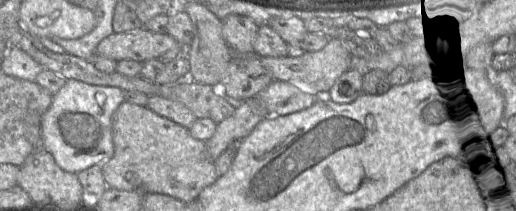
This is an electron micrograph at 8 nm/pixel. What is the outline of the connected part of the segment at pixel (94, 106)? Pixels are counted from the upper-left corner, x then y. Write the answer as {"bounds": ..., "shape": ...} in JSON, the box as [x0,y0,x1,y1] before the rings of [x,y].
{"bounds":[41,80,124,173],"shape":[[[66,80],[53,95],[51,105],[42,118],[41,148],[53,156],[61,169],[70,173],[101,165],[113,156],[112,120],[123,101],[124,90],[118,87]]]}

